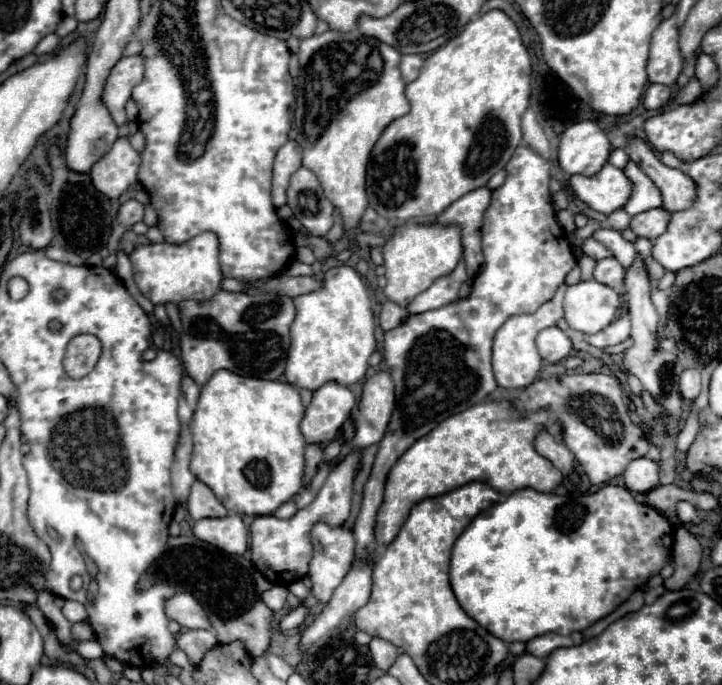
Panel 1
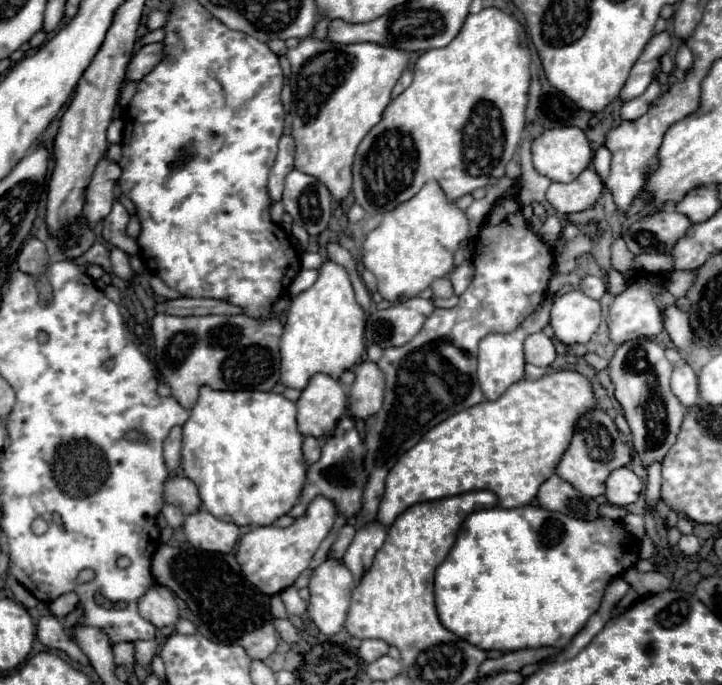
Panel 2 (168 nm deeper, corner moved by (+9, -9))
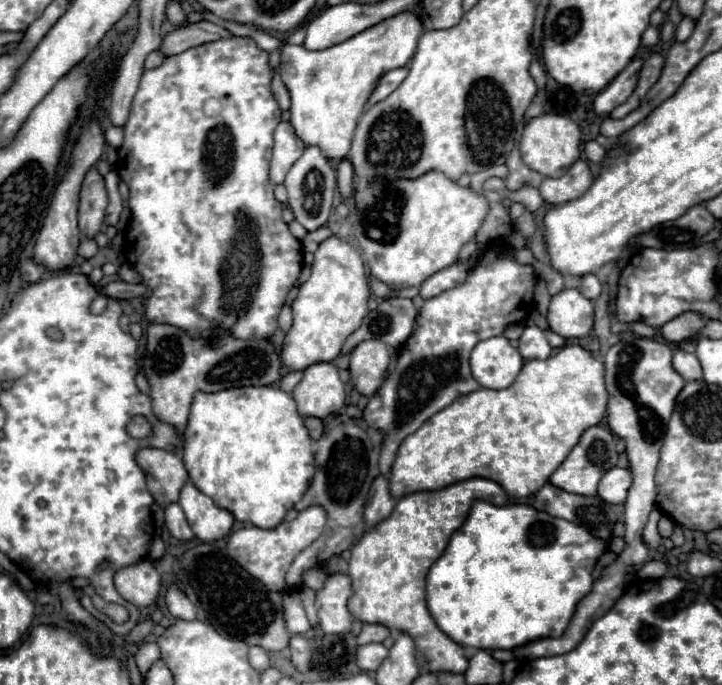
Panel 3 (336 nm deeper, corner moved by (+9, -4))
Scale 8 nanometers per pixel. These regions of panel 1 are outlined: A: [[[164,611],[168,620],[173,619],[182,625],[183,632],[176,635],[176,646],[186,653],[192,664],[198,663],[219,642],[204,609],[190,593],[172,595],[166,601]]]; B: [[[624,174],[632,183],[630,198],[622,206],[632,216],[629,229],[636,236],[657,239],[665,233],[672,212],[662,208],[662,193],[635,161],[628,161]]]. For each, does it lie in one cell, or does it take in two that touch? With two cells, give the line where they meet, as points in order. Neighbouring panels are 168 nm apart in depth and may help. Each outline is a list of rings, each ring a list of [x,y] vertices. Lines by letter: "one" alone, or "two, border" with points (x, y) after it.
A: two, border (210, 628), (196, 628), (183, 630)
B: two, border (660, 207), (648, 208), (632, 216)

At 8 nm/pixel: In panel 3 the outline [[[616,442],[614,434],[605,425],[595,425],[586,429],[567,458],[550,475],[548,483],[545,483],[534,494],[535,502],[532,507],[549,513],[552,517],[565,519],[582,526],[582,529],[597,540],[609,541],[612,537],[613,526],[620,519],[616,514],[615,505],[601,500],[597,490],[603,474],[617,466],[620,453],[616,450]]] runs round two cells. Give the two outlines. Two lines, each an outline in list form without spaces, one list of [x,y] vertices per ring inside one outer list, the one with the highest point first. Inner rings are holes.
[[[605,425],[589,427],[581,435],[579,442],[573,446],[567,458],[550,475],[548,482],[566,493],[582,496],[596,495],[603,474],[617,466],[620,453],[616,450],[616,442],[614,434]]]
[[[549,482],[534,494],[534,499],[532,507],[535,509],[578,524],[590,536],[604,542],[610,540],[613,526],[620,520],[615,505],[604,502],[598,494],[582,496],[566,493]]]

